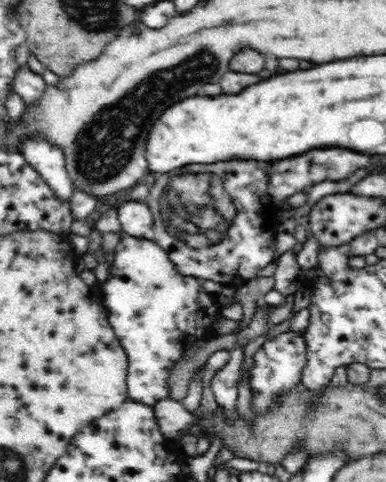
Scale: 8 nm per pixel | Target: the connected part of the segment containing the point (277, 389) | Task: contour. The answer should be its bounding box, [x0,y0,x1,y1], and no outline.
[249,332,307,409]

